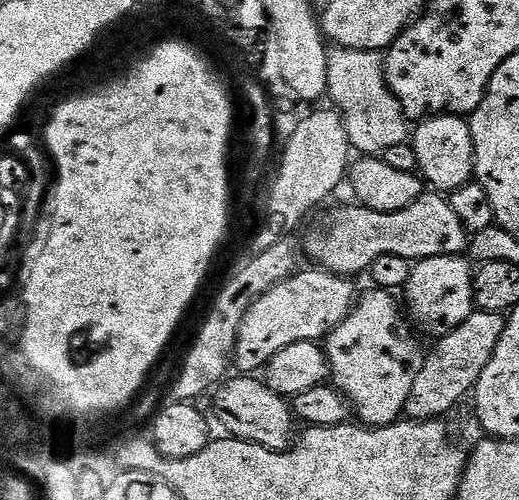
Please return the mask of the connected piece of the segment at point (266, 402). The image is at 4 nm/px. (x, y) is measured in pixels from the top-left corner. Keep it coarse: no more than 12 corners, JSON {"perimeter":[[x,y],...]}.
{"perimeter":[[237,375],[217,409],[234,438],[284,451],[292,404],[264,380]]}

